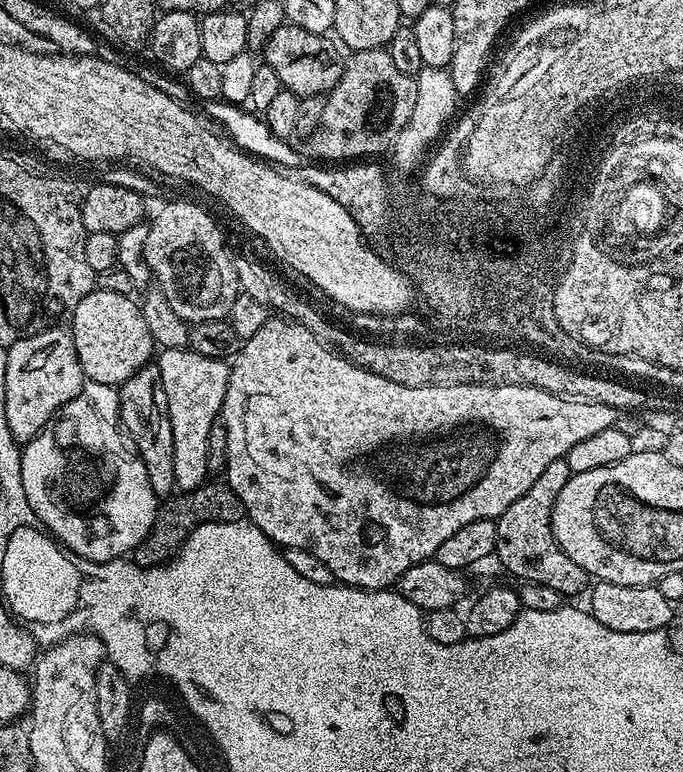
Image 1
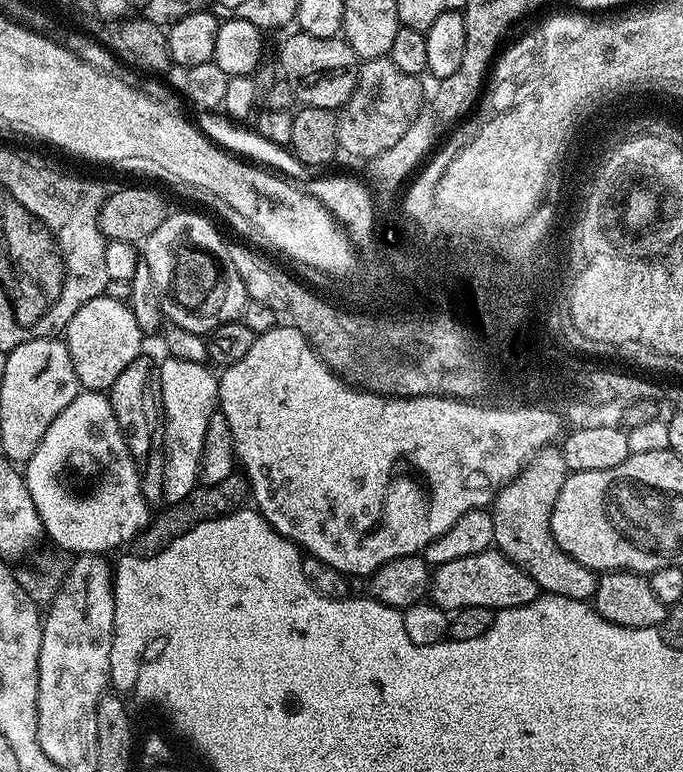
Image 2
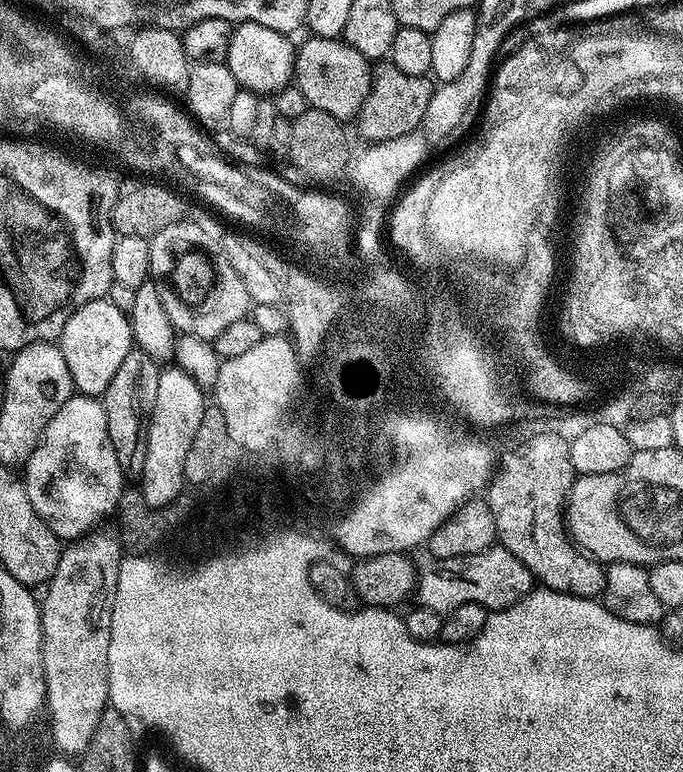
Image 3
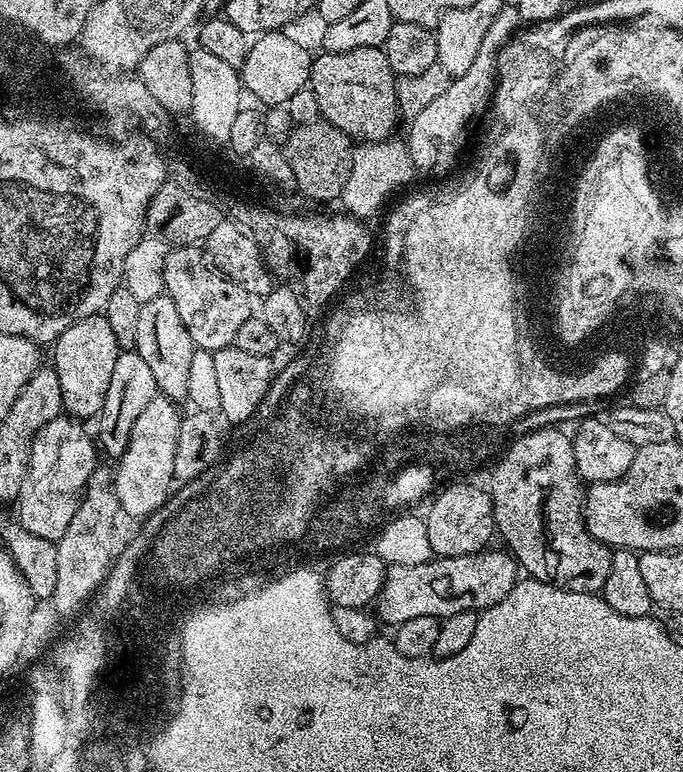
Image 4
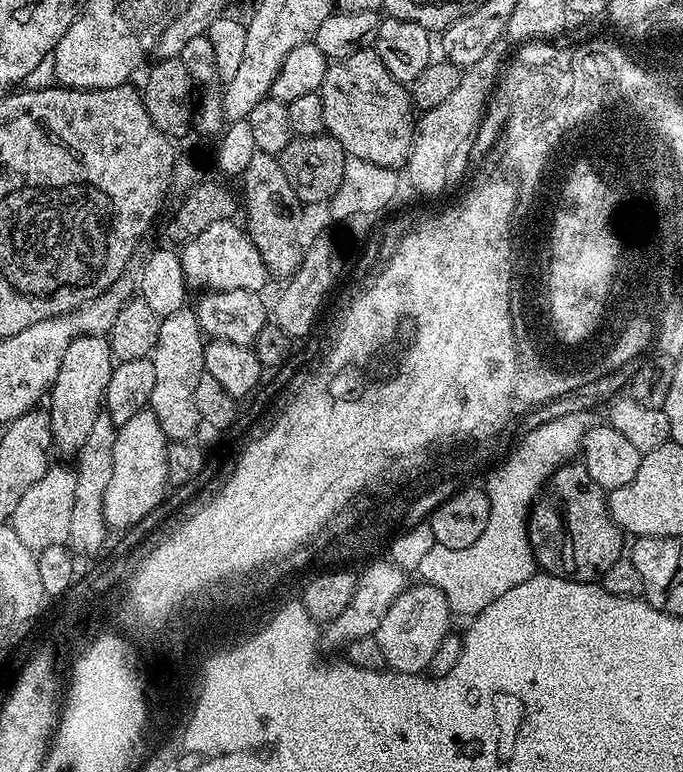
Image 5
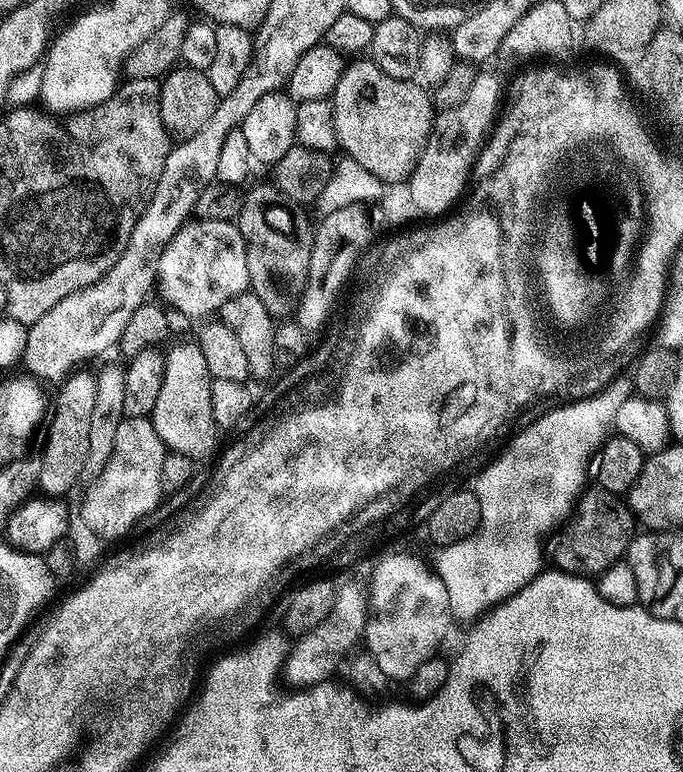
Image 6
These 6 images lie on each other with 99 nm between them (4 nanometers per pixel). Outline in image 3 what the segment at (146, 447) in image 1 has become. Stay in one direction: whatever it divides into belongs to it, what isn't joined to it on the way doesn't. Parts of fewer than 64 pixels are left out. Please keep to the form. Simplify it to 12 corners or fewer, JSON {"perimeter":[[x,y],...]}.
{"perimeter":[[126,354],[102,403],[125,477],[144,471],[162,368]]}

